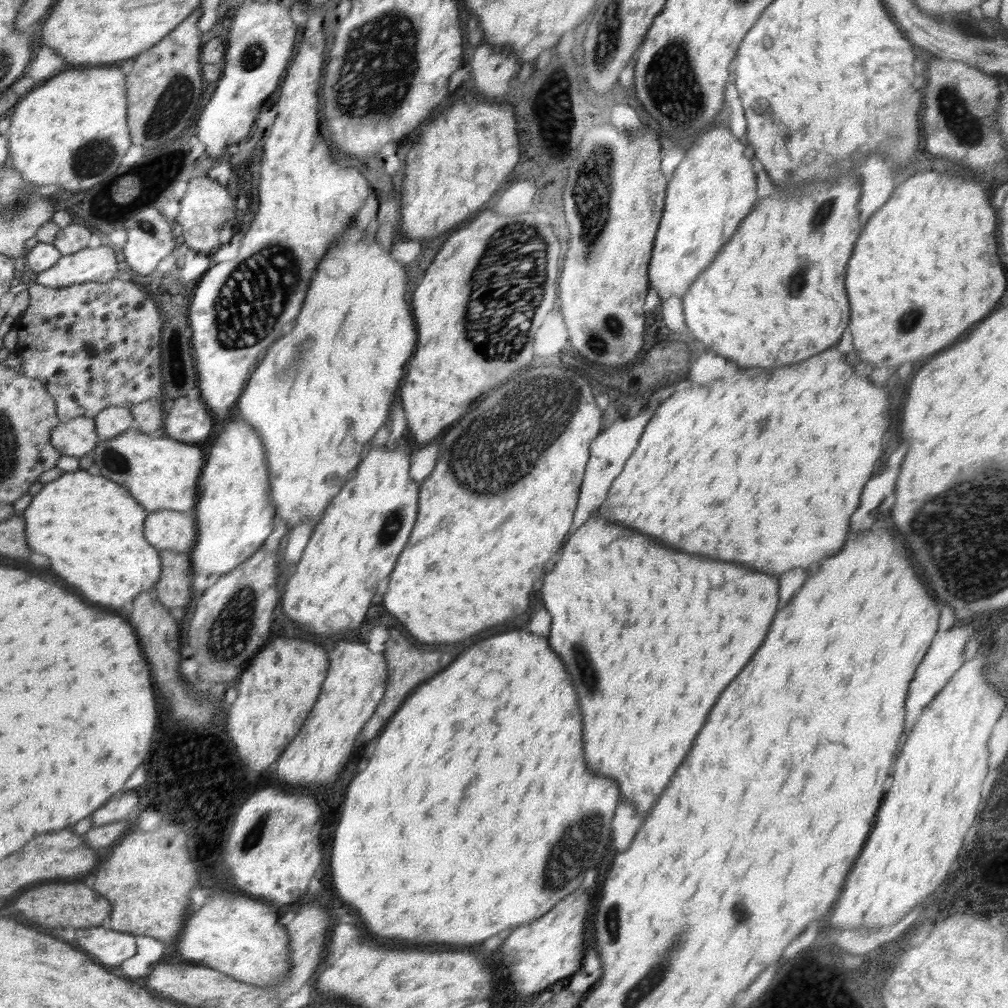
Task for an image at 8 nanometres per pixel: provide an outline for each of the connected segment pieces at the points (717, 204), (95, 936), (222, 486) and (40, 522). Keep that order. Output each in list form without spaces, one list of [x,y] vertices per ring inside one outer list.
[[[710,126],[708,132],[700,134],[700,136],[694,140],[694,144],[692,144],[690,150],[686,152],[686,156],[680,161],[678,167],[674,169],[674,176],[669,180],[665,192],[665,207],[656,232],[652,256],[648,266],[649,285],[656,288],[656,291],[658,291],[658,297],[660,297],[661,301],[664,301],[664,299],[670,296],[678,296],[680,298],[684,296],[684,293],[688,291],[688,287],[690,287],[690,285],[696,280],[696,277],[698,277],[698,275],[700,275],[700,273],[702,273],[702,271],[714,261],[714,257],[718,255],[718,251],[730,241],[730,237],[734,234],[734,228],[742,223],[740,220],[744,219],[744,217],[748,215],[748,212],[753,210],[754,206],[752,206],[752,204],[756,202],[756,198],[756,173],[752,171],[752,163],[750,163],[749,153],[746,152],[746,146],[740,141],[740,139],[732,135],[730,128]]]
[[[106,928],[76,930],[76,944],[84,952],[90,952],[90,956],[96,958],[100,964],[108,966],[118,966],[137,951],[135,936],[112,932]]]
[[[232,420],[220,430],[214,450],[206,454],[197,483],[198,502],[191,511],[198,522],[198,540],[189,554],[194,576],[226,575],[261,549],[272,532],[276,507],[270,495],[270,471],[264,448],[260,435],[250,424]]]
[[[79,468],[74,472],[64,472],[57,480],[44,484],[39,493],[33,496],[30,504],[22,512],[26,521],[26,530],[28,534],[29,548],[35,553],[44,554],[50,559],[50,566],[54,568],[54,572],[58,572],[68,584],[76,586],[88,600],[92,602],[100,602],[100,604],[106,604],[106,606],[112,606],[112,608],[122,608],[124,604],[130,604],[138,595],[146,590],[153,590],[154,586],[158,584],[160,580],[160,574],[162,574],[162,563],[160,560],[159,551],[145,539],[145,520],[148,516],[148,511],[145,507],[132,495],[132,493],[125,486],[119,485],[110,481],[104,476],[92,476],[87,470]]]

